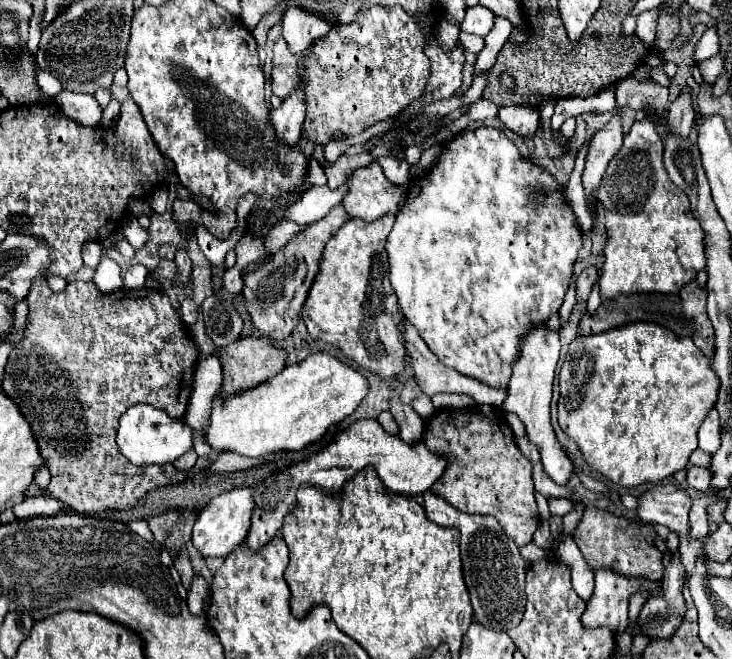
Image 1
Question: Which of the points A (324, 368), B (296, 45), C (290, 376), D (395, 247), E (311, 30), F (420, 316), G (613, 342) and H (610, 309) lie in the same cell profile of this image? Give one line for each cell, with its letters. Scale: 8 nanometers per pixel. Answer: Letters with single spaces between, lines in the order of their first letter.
A C
B E
D F
G
H

